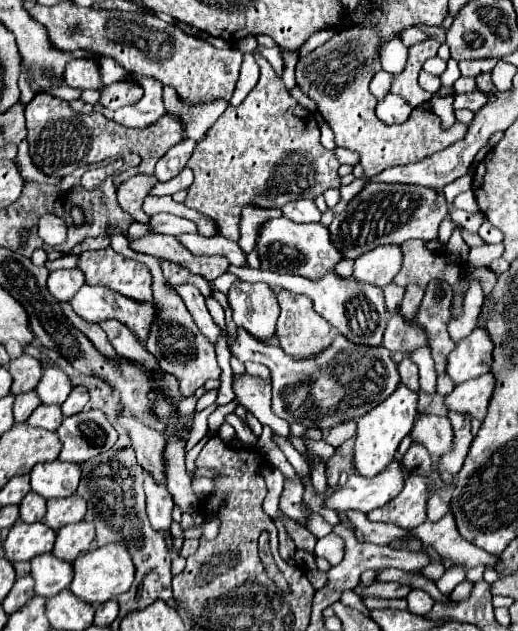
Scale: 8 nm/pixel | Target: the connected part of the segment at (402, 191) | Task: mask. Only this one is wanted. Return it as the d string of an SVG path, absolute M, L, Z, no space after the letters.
M368 183L364 189L348 203L344 213L340 213L332 225L334 245L348 257L356 259L380 245L402 245L410 239L434 241L438 237L438 227L448 215L448 203L442 193L402 183Z

